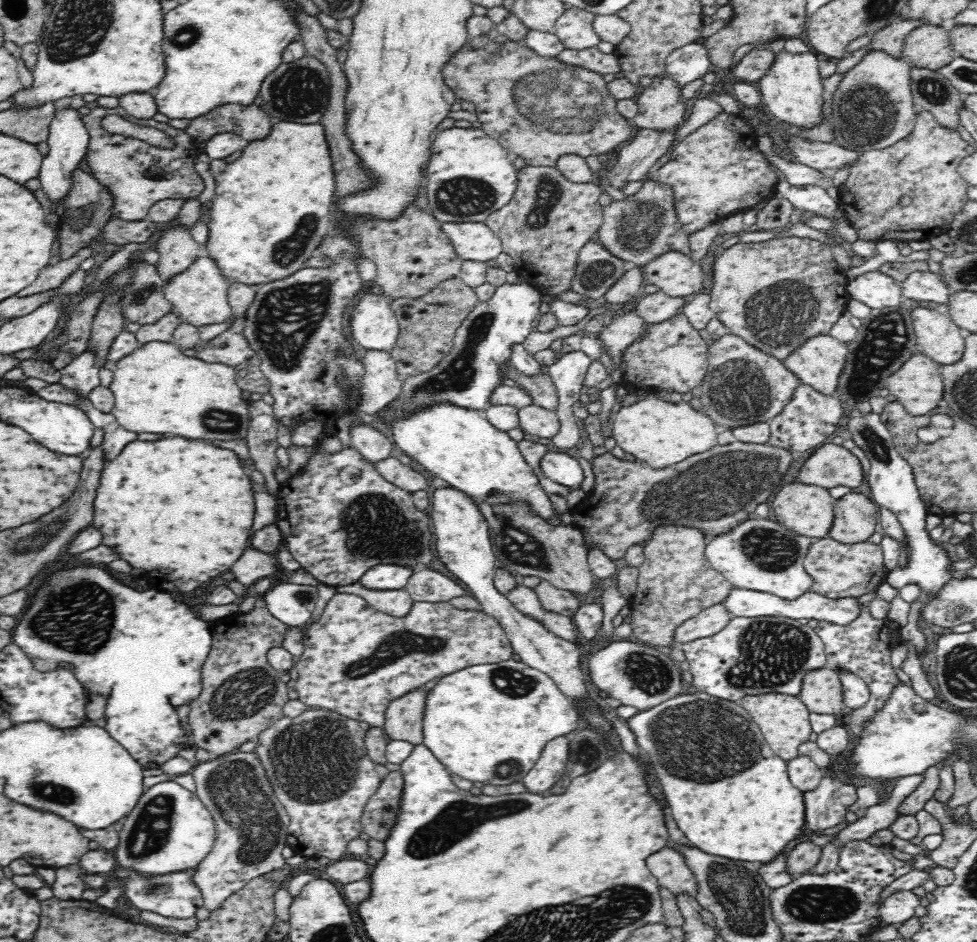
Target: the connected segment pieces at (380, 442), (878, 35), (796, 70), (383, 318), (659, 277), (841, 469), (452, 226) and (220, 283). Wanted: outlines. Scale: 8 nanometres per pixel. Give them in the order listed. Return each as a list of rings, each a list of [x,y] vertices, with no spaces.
[[[370,425],[352,426],[349,430],[351,447],[369,462],[386,460],[392,454],[393,443]]]
[[[899,18],[894,20],[888,26],[871,34],[870,49],[872,51],[886,52],[886,55],[890,55],[894,59],[902,59],[904,57],[901,54],[909,32],[912,32],[924,23],[927,22],[914,20],[913,18]]]
[[[782,50],[776,54],[776,60],[766,74],[757,80],[764,110],[774,114],[778,120],[802,129],[811,129],[821,123],[823,117],[823,78],[818,72],[819,60],[815,55],[814,51],[790,54]]]
[[[365,292],[352,310],[350,330],[354,340],[370,349],[391,352],[399,335],[399,324],[384,294]]]
[[[666,252],[645,264],[642,269],[645,282],[655,284],[668,296],[690,296],[702,290],[702,268],[682,252]]]
[[[827,443],[804,462],[798,480],[802,484],[816,484],[825,489],[853,489],[862,484],[864,472],[858,458],[850,450],[834,443]]]
[[[460,221],[441,225],[456,254],[463,260],[488,262],[503,252],[500,237],[485,222]]]
[[[200,256],[196,257],[186,270],[169,278],[167,283],[163,284],[163,293],[164,298],[172,303],[172,312],[181,316],[182,322],[198,327],[205,324],[218,324],[230,318],[232,311],[227,299],[228,287],[228,278],[221,273],[214,259]]]

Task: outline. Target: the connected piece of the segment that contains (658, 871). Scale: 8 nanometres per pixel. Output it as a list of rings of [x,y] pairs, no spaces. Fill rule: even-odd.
[[[668,846],[646,858],[647,868],[656,878],[659,886],[668,888],[675,896],[690,894],[695,898],[698,894],[698,883],[692,870],[686,865],[681,852]]]

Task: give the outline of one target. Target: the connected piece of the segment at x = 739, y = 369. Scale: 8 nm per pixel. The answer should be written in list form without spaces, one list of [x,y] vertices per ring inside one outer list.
[[[728,332],[708,350],[708,372],[702,380],[702,413],[723,430],[769,422],[788,405],[800,379],[780,359]]]

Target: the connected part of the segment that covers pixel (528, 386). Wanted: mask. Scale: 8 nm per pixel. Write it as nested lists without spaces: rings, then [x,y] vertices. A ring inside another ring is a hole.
[[[510,360],[503,362],[501,368],[503,369],[503,374],[515,380],[518,387],[524,389],[530,395],[534,405],[554,412],[557,410],[559,404],[557,389],[546,368],[541,373],[531,377],[520,374],[518,370],[514,369],[514,365]]]

